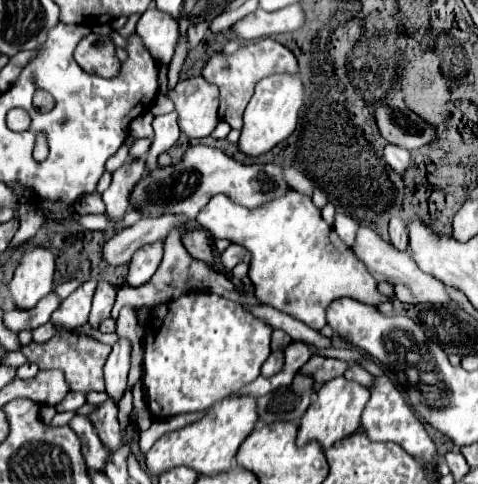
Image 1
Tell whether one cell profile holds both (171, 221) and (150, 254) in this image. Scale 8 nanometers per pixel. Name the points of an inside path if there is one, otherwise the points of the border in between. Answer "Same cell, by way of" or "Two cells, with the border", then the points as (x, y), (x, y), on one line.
Two cells, with the border (129, 264), (139, 247), (157, 242), (158, 240), (164, 240)

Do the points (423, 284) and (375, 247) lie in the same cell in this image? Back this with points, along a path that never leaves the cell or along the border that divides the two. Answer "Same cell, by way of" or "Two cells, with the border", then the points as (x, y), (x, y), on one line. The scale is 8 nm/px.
Same cell, by way of (399, 264)

